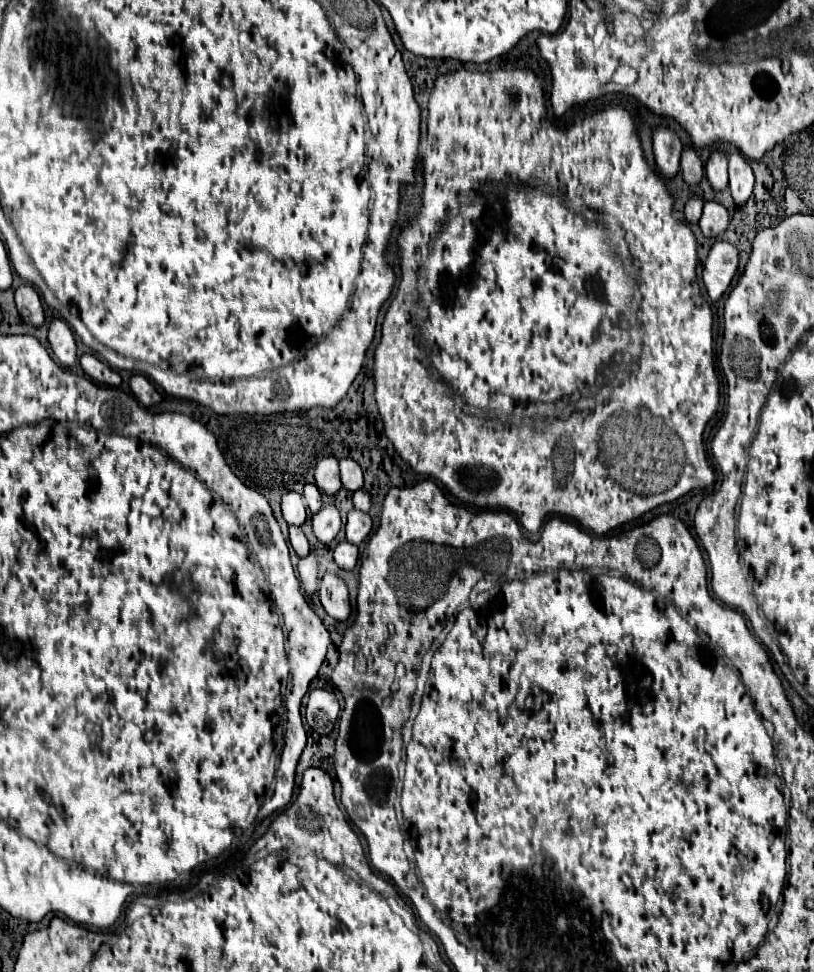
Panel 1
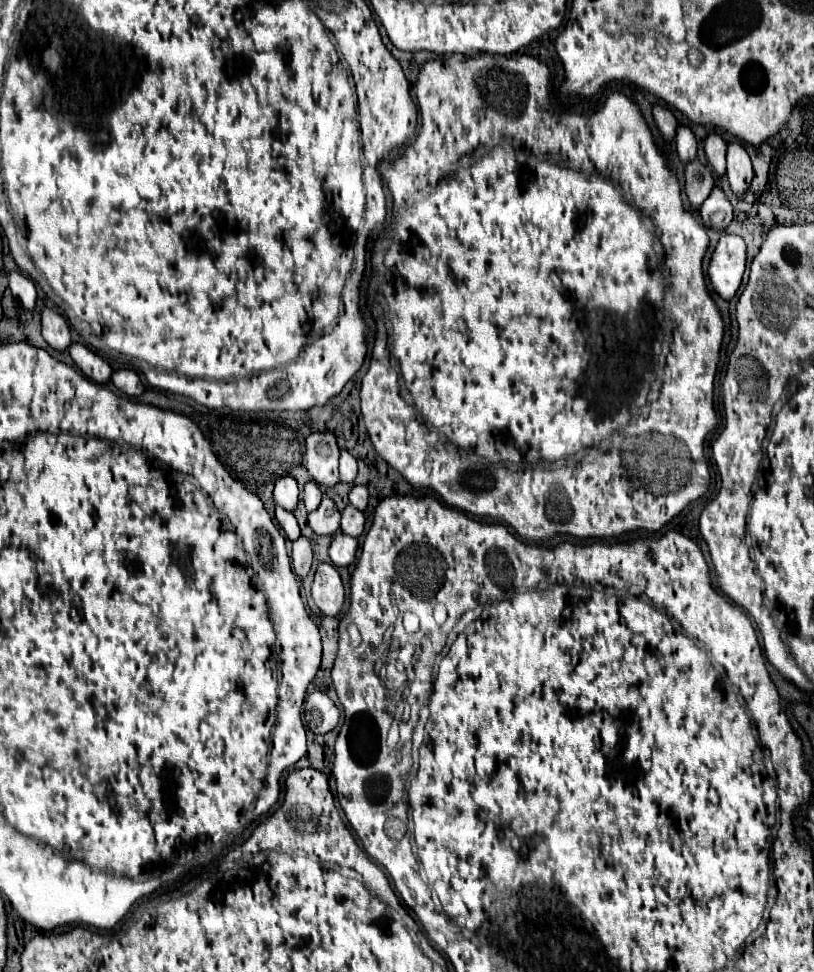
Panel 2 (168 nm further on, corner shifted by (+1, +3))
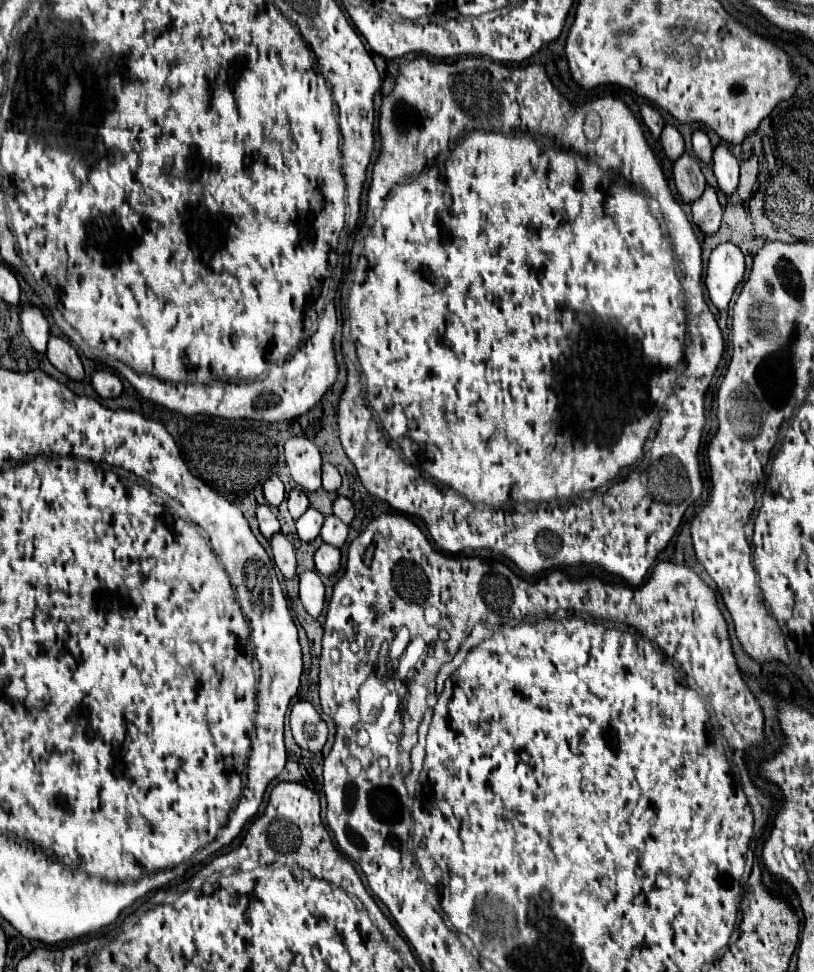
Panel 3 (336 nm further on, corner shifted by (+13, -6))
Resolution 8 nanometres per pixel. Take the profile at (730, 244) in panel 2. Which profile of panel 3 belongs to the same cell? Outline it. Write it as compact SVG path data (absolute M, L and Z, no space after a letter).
M721 243L713 249L707 265L705 287L717 309L727 309L737 283L743 279L745 259L737 245Z

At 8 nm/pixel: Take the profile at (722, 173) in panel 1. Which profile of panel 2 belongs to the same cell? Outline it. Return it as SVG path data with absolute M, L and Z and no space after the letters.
M709 132L705 138L705 154L717 176L725 174L725 150L727 150L725 140L717 132Z

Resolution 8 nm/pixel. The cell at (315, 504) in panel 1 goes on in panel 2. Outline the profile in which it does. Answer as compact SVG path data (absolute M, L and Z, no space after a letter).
M307 482L303 486L303 502L305 502L307 512L313 512L319 506L321 498L323 498L323 492L321 492L321 488L319 488L317 482Z

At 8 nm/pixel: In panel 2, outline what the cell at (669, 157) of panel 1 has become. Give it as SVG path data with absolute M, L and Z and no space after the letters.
M657 104L657 106L653 106L653 118L655 118L657 128L659 128L659 132L663 134L663 138L665 138L667 142L673 142L675 130L677 130L677 118L673 116L673 112L671 112L669 108Z

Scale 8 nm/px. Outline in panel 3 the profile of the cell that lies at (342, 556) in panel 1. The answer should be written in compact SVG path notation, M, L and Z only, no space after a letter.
M323 543L315 551L315 567L321 575L333 575L341 567L341 551L333 545Z

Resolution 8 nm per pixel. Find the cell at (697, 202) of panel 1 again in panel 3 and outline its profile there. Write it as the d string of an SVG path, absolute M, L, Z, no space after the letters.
M683 153L673 163L673 181L677 187L677 193L685 203L697 201L705 191L705 177L699 167L699 161L687 153Z

